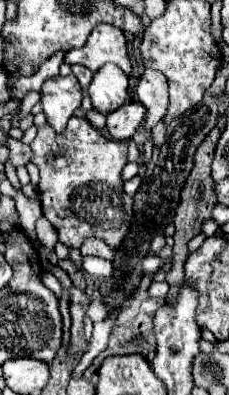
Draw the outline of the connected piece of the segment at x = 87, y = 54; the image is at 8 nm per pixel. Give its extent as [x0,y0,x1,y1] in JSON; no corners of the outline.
[64,25,132,75]

